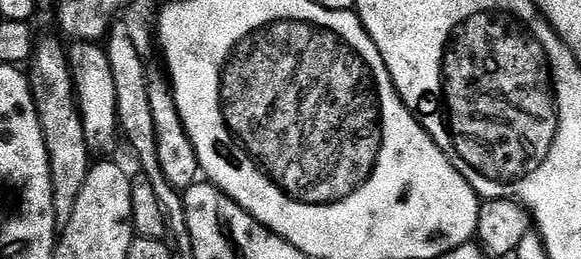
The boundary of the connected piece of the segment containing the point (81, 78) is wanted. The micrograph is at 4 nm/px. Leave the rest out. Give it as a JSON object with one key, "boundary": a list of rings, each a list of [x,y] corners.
{"boundary":[[[78,40],[67,49],[69,71],[84,125],[84,137],[90,150],[112,152],[119,139],[115,81],[106,50],[96,42]]]}

